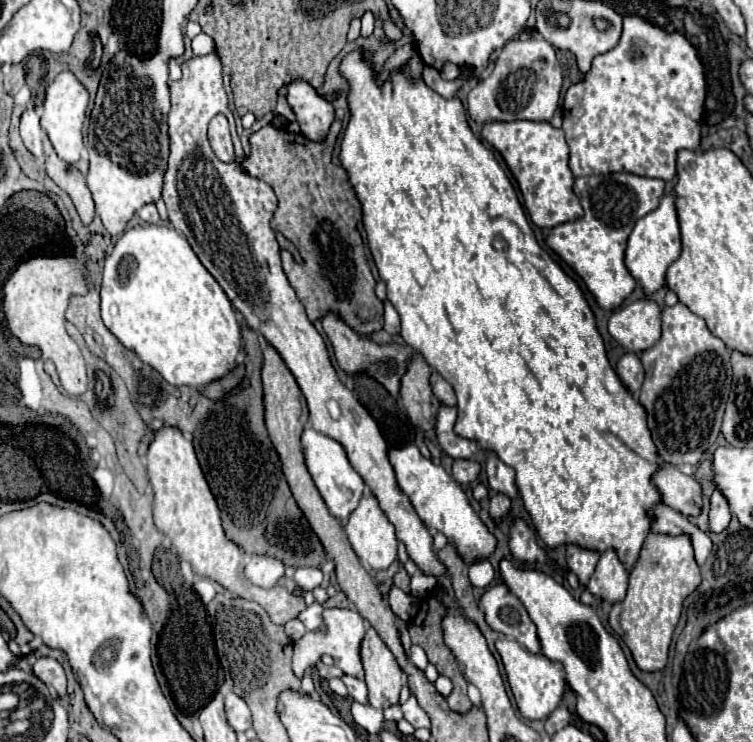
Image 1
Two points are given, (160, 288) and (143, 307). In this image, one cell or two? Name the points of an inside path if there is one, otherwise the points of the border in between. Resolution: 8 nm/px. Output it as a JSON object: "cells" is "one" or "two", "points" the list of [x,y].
{"cells":"one","points":[[152,298]]}

